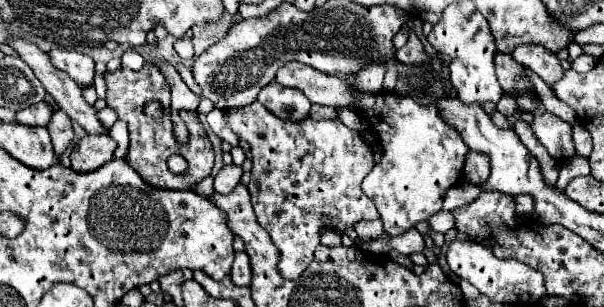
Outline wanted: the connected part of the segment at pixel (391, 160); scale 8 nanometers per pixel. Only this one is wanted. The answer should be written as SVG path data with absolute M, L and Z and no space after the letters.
M349 82L349 88L357 94L353 112L373 128L383 148L381 160L363 182L363 192L375 202L387 234L401 236L413 230L417 222L427 222L441 212L447 190L463 178L469 146L441 118L435 102L421 104L415 96L395 92L363 92L353 82Z

